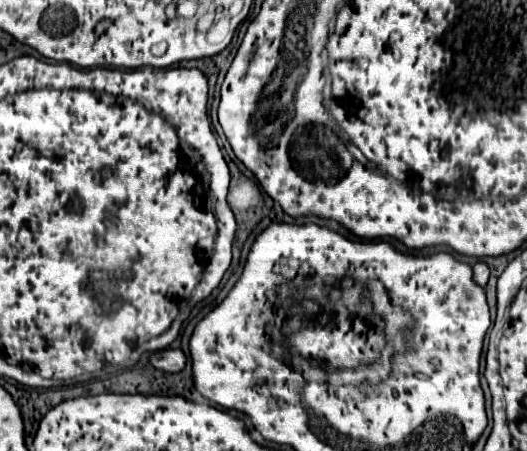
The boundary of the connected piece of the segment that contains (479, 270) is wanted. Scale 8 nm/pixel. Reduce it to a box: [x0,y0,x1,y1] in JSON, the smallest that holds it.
[473,261,489,287]

